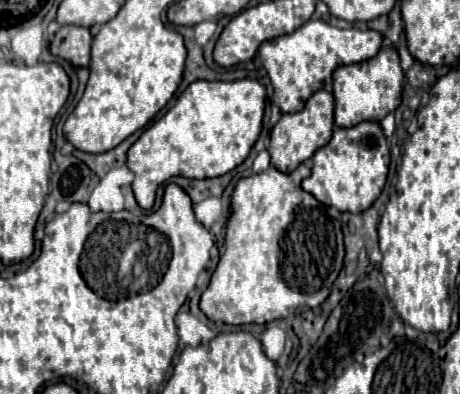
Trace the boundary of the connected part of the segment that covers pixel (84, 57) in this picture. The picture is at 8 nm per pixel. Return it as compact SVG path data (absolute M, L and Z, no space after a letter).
M63 25L55 33L49 49L53 55L73 63L75 67L87 67L91 61L91 41L93 37L89 29L75 27L75 25Z

